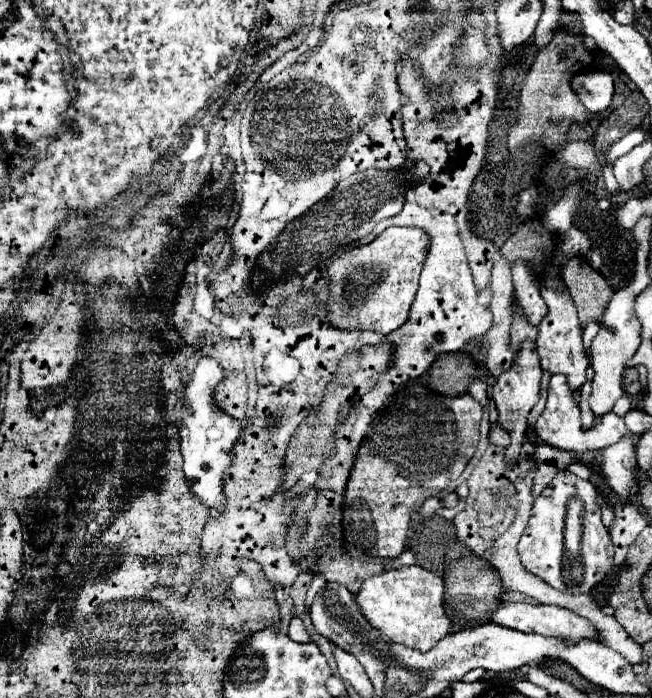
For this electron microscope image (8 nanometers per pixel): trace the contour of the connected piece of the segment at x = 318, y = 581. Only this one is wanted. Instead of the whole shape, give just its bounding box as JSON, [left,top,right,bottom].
[305,573,326,611]

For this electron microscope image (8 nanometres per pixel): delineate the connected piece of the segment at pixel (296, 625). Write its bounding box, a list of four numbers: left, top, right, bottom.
[288,617,314,643]

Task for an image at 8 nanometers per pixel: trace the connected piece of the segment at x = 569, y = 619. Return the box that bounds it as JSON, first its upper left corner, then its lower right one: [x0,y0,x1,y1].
[489,602,597,642]

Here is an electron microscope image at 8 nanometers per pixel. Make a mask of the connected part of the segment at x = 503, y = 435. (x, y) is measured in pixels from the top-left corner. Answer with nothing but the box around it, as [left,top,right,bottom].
[490,423,510,448]

